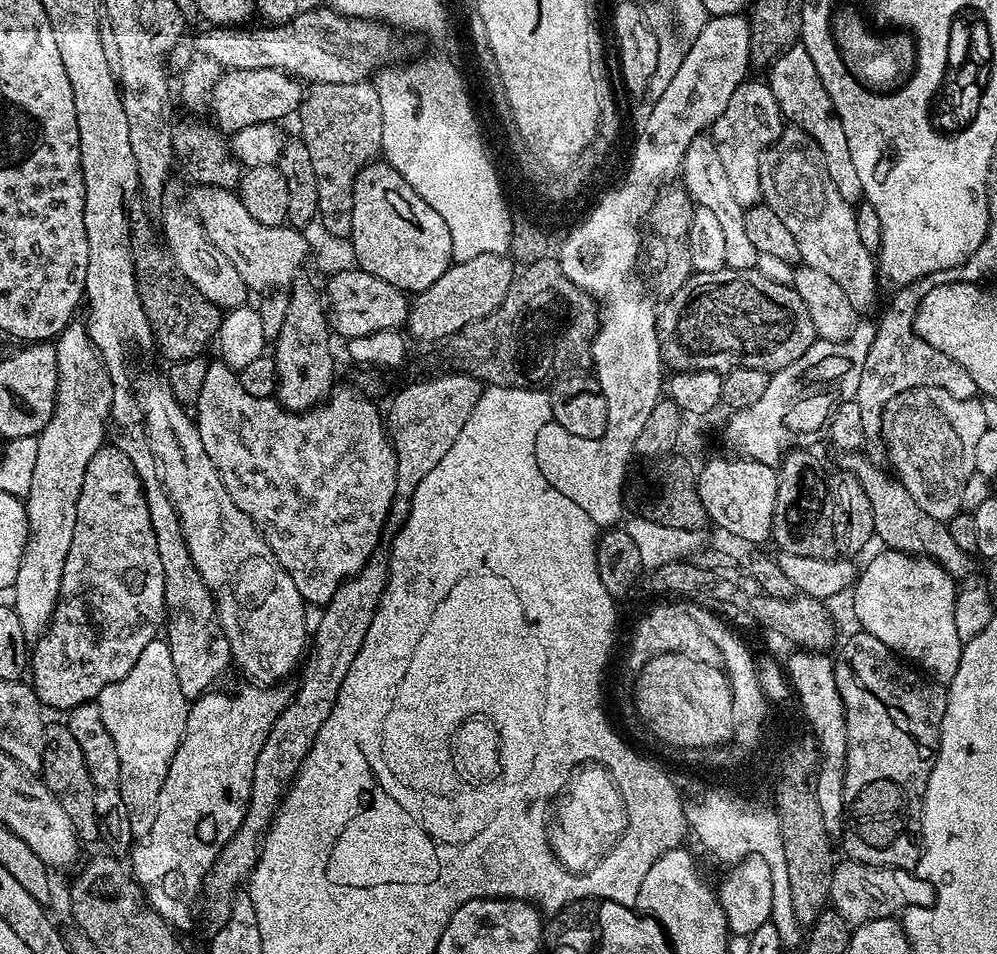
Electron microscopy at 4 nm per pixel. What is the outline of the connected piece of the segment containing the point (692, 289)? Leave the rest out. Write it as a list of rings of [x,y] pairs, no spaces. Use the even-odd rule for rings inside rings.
[[[725,266],[717,272],[697,272],[663,304],[656,314],[656,334],[661,361],[667,367],[669,364],[672,372],[710,370],[727,374],[736,368],[753,368],[771,374],[798,362],[818,339],[814,322],[795,288],[774,282],[755,268]]]

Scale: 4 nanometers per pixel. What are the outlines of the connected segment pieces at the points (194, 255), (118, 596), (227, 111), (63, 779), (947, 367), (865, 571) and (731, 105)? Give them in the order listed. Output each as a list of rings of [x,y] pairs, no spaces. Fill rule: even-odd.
[[[170,200],[163,205],[163,208],[165,208],[162,238],[163,241],[165,238],[168,242],[168,244],[166,243],[166,250],[176,269],[210,303],[218,305],[220,309],[227,310],[247,305],[249,303],[248,295],[250,295],[250,289],[242,278],[242,274],[238,274],[234,262],[230,262],[230,258],[226,258],[226,254],[222,254],[222,250],[218,250],[214,246],[214,242],[210,242],[199,215],[187,203],[184,203],[184,205],[179,204],[176,200]]]
[[[115,446],[100,448],[94,458],[90,458],[90,466],[86,466],[86,478],[78,498],[74,538],[64,563],[60,598],[52,614],[52,623],[30,656],[30,683],[41,705],[45,709],[71,710],[79,704],[90,704],[102,690],[106,690],[106,686],[126,678],[142,650],[161,635],[166,624],[165,602],[162,554],[158,552],[144,484],[134,462],[123,450]]]
[[[232,70],[221,73],[216,79],[209,96],[215,125],[224,134],[231,134],[246,126],[280,122],[280,119],[294,113],[303,103],[303,85],[286,72],[270,70]]]
[[[49,723],[45,730],[46,752],[42,769],[42,782],[58,798],[62,810],[70,817],[72,828],[81,841],[101,839],[102,817],[96,812],[96,791],[90,778],[90,770],[86,770],[86,758],[82,754],[82,746],[78,746],[74,734],[70,734],[67,723]]]
[[[916,284],[903,285],[892,300],[880,324],[877,323],[874,342],[863,363],[862,375],[855,394],[856,405],[861,411],[862,430],[867,441],[872,442],[884,430],[886,409],[904,392],[934,386],[944,389],[956,398],[973,399],[978,392],[976,383],[964,367],[958,366],[948,355],[933,348],[916,333],[912,295],[918,292]]]
[[[883,549],[859,571],[852,587],[855,613],[860,627],[878,638],[886,647],[913,665],[927,672],[937,683],[947,684],[957,673],[961,661],[964,642],[958,638],[956,618],[955,579],[935,560],[918,554],[900,552],[896,549]]]
[[[745,80],[734,90],[726,108],[711,125],[710,135],[718,150],[734,202],[745,210],[761,201],[760,160],[764,152],[781,139],[782,126],[784,119],[768,84],[751,80]]]

